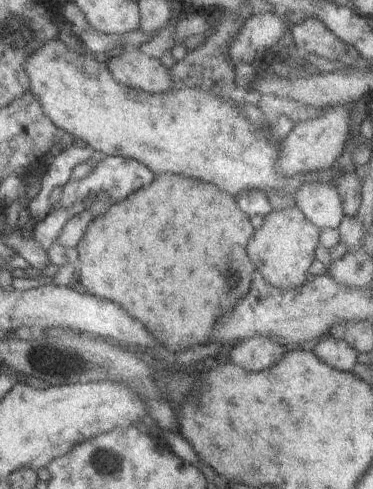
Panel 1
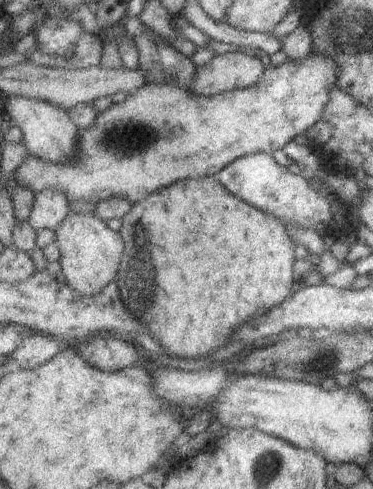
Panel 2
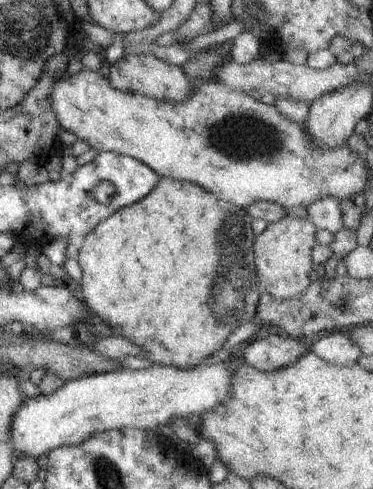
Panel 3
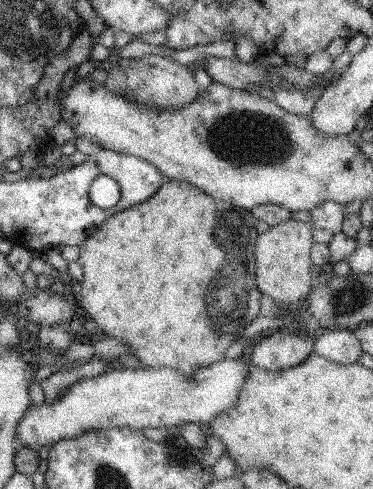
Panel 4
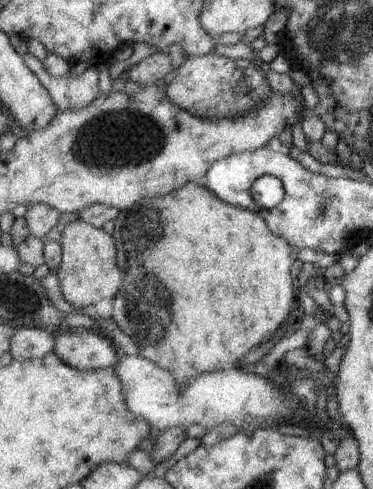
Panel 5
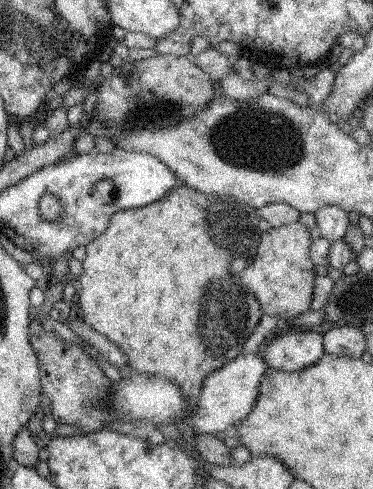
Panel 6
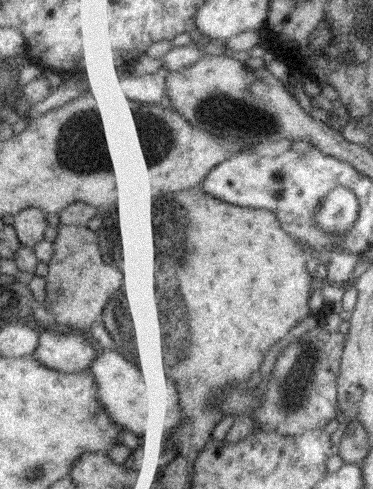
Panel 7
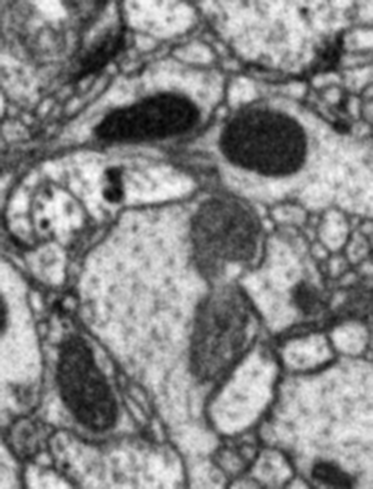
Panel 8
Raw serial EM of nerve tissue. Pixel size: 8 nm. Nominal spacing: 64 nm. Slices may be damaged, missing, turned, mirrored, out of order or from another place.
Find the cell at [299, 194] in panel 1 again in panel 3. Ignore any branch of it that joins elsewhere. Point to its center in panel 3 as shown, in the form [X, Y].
[324, 214]

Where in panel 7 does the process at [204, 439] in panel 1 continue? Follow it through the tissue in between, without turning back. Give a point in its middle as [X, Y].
[7, 430]

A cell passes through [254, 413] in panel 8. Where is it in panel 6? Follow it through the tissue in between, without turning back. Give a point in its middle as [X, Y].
[228, 394]

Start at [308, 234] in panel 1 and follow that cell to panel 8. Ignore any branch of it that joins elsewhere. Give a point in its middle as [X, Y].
[286, 290]

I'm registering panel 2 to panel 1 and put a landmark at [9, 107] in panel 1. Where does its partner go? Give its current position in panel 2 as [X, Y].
[363, 107]

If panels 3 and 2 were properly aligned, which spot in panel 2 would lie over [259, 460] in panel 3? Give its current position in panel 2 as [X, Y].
[113, 460]

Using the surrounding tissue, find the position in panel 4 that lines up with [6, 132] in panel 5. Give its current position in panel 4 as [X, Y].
[366, 132]

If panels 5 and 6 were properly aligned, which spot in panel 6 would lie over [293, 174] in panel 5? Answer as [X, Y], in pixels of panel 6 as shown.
[79, 174]

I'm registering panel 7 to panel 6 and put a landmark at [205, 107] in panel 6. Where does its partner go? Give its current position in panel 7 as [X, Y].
[181, 107]

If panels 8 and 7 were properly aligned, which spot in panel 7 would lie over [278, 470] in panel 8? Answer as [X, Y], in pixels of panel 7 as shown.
[85, 470]

